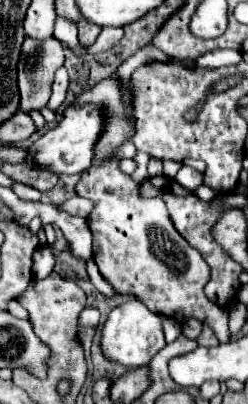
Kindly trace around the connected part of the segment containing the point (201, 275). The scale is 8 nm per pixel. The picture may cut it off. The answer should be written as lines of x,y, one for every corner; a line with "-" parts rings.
118,72
96,84
92,90
80,94
76,104
84,102
102,104
108,112
106,130
96,144
96,158
76,186
78,196
94,202
94,210
88,216
88,226
94,236
94,262
98,264
100,274
116,294
136,296
152,312
168,316
180,326
190,318
206,322
216,332
220,342
228,342
228,312
212,304
204,294
210,270
202,254
188,246
188,242
184,242
184,238
180,238
180,234
174,230
164,200
140,198
140,184
134,182
132,176
118,170
118,160
114,160
114,154
126,140
134,136
134,122
124,116

